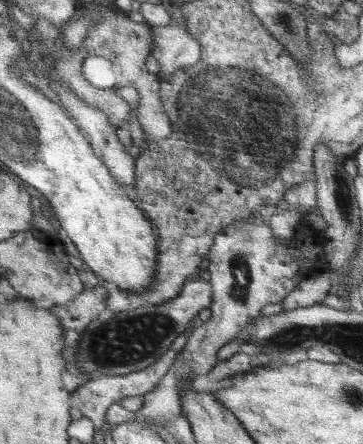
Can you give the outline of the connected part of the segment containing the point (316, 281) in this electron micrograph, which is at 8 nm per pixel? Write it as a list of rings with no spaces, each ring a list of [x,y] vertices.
[[[329,270],[317,272],[315,276],[309,276],[300,284],[299,288],[292,291],[281,302],[283,311],[293,311],[319,304],[330,293],[331,286],[332,273]]]

